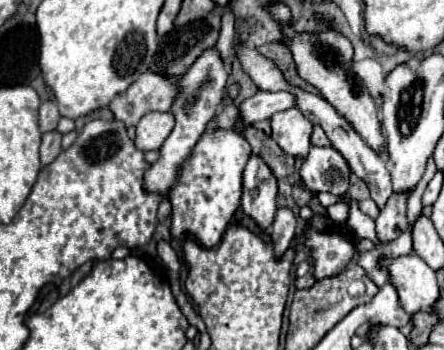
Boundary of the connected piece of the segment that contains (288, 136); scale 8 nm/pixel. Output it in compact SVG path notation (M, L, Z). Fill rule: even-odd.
M298 107L276 113L272 119L272 139L292 157L306 157L312 143L312 123L302 115Z

